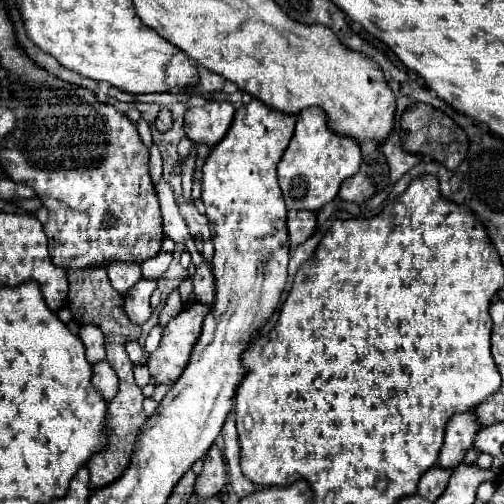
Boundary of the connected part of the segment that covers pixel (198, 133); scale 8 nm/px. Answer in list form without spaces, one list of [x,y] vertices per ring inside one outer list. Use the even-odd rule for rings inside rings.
[[[208,101],[204,107],[190,107],[184,117],[184,131],[194,143],[216,145],[228,131],[234,105],[230,101]]]

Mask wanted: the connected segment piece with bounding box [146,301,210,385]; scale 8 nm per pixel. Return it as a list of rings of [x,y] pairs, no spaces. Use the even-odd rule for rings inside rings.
[[[188,303],[166,327],[164,327],[164,333],[162,333],[162,343],[160,347],[148,357],[148,363],[146,367],[150,369],[150,375],[154,377],[154,383],[176,383],[176,379],[182,375],[184,367],[188,365],[188,359],[192,355],[192,347],[194,343],[198,341],[200,337],[200,331],[202,331],[202,323],[204,323],[204,317],[208,315],[210,311],[210,305],[206,303]]]

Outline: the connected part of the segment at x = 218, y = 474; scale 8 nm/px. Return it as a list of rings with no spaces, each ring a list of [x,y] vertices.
[[[212,445],[204,455],[204,469],[196,479],[196,491],[202,497],[212,497],[226,485],[226,481],[226,459],[222,455],[222,449],[218,445]]]

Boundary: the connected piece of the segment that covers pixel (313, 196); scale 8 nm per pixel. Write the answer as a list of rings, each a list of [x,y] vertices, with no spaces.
[[[320,107],[304,109],[296,119],[296,131],[278,163],[278,181],[288,209],[318,211],[338,195],[338,183],[352,177],[362,163],[362,153],[352,137],[338,135],[328,127]]]

